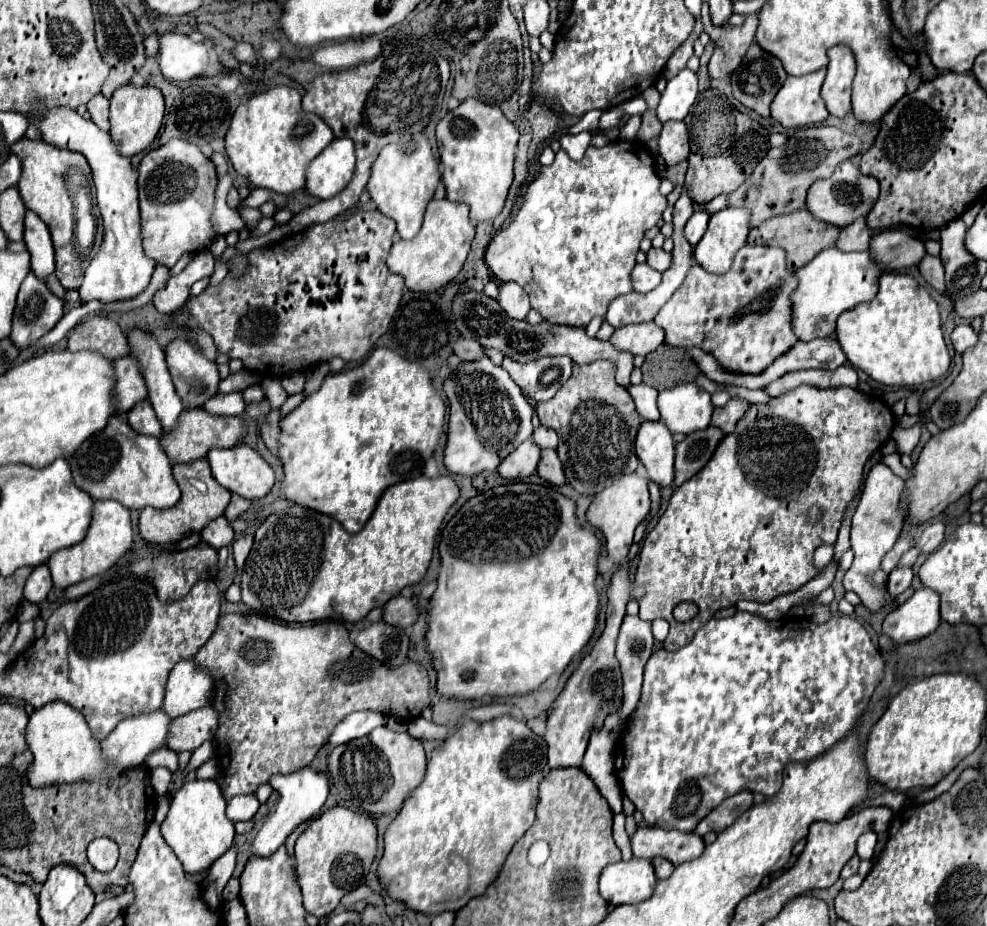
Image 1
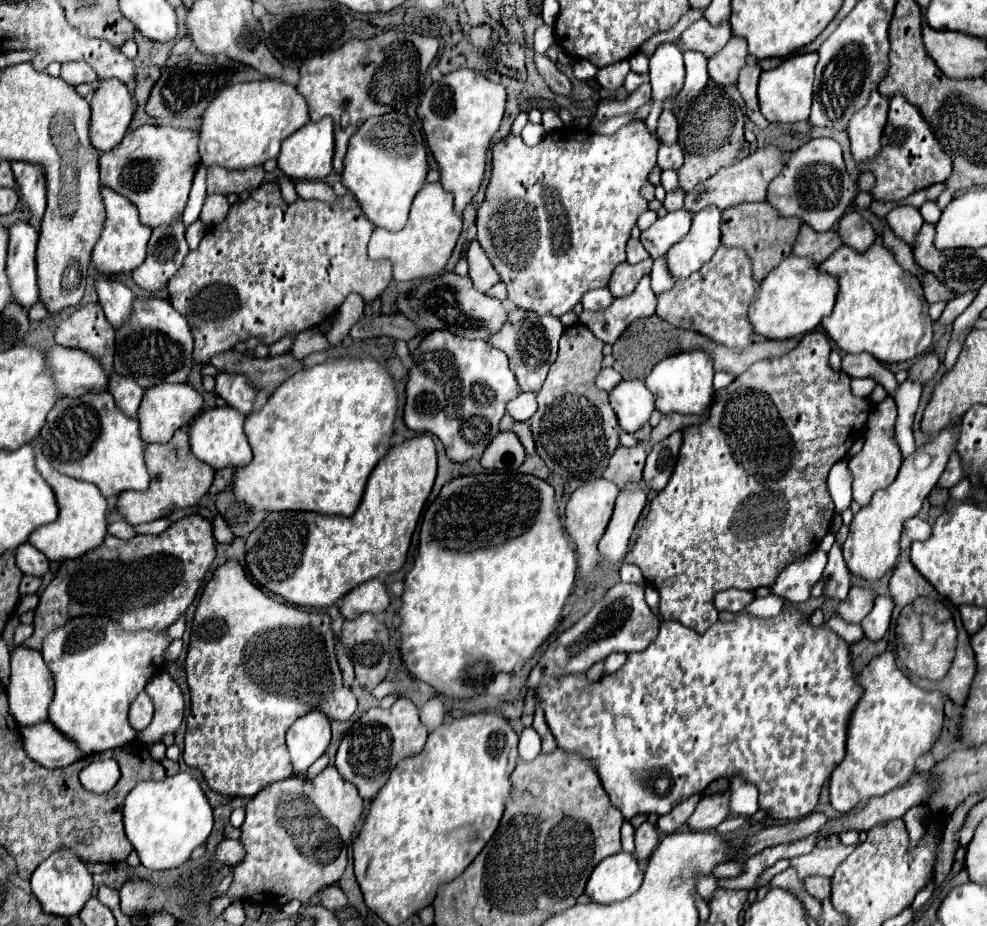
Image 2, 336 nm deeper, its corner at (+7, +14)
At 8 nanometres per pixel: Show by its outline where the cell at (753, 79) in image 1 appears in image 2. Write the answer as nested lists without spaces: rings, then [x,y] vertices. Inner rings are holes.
[[[750,61],[742,71],[740,71],[740,77],[738,77],[738,91],[746,103],[746,115],[748,119],[758,125],[760,129],[766,129],[768,127],[768,121],[764,119],[764,115],[760,113],[758,109],[758,97],[756,97],[756,89],[758,89],[758,77],[760,77],[760,67],[756,61]]]

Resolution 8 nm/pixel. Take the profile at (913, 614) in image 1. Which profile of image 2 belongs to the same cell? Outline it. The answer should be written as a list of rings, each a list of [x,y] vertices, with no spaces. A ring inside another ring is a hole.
[[[878,595],[872,611],[860,623],[864,637],[870,639],[870,641],[880,641],[888,631],[890,615],[892,615],[892,599],[888,595]]]

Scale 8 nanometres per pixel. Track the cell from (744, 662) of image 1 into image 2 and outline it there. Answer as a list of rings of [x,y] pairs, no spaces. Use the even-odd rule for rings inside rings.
[[[782,609],[780,615],[770,619],[758,619],[746,613],[738,613],[736,621],[732,623],[716,621],[704,633],[686,629],[676,621],[664,621],[656,641],[646,651],[630,653],[626,663],[616,673],[604,675],[600,677],[600,681],[588,681],[586,673],[574,673],[574,675],[570,673],[568,677],[556,677],[556,681],[548,681],[548,685],[540,685],[540,689],[534,689],[534,693],[540,707],[544,709],[546,723],[552,735],[556,737],[558,747],[568,753],[578,753],[580,757],[586,757],[586,761],[594,765],[602,781],[602,787],[610,797],[610,803],[622,811],[626,821],[638,813],[656,813],[656,815],[670,813],[680,801],[686,801],[696,793],[702,793],[708,787],[708,783],[712,783],[714,779],[734,777],[734,775],[740,775],[742,779],[758,787],[760,809],[768,811],[770,817],[782,819],[782,821],[798,821],[814,811],[822,785],[828,781],[834,767],[844,759],[848,719],[862,695],[862,689],[856,683],[856,677],[852,673],[848,643],[836,637],[832,631],[828,631],[826,625],[812,627],[808,619],[798,611]]]

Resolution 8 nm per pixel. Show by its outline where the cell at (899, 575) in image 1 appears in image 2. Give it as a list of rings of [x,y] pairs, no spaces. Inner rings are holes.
[[[852,587],[846,601],[840,601],[836,613],[846,623],[860,623],[870,613],[874,597],[876,595],[868,587]]]

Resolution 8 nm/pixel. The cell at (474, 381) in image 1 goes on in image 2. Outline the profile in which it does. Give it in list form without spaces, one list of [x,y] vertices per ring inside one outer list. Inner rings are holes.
[[[432,331],[420,341],[412,359],[414,367],[408,373],[404,405],[406,427],[436,435],[446,455],[456,463],[478,459],[492,437],[498,435],[498,421],[506,413],[506,403],[520,391],[508,367],[508,357],[486,341]]]

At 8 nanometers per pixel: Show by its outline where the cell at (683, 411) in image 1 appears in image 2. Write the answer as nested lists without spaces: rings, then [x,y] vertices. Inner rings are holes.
[[[694,349],[688,353],[666,357],[664,361],[656,363],[652,373],[646,377],[646,387],[654,395],[654,405],[662,415],[668,415],[668,413],[702,415],[712,401],[712,393],[714,393],[712,377],[714,377],[712,357],[704,351]]]

